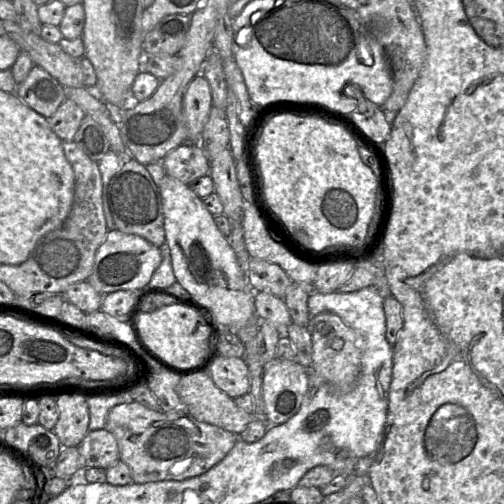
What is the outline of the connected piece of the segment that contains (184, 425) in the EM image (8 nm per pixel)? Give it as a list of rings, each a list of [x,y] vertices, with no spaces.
[[[127,401],[114,406],[108,413],[106,429],[115,436],[120,460],[128,465],[132,482],[137,484],[163,480],[180,481],[199,476],[222,461],[238,440],[237,434],[216,425],[199,421],[187,413],[155,411],[137,401]]]

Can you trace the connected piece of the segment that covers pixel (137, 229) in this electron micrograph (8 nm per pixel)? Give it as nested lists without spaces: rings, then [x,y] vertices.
[[[127,158],[108,186],[108,202],[116,229],[138,235],[156,247],[165,243],[162,198],[146,166],[134,158]]]

